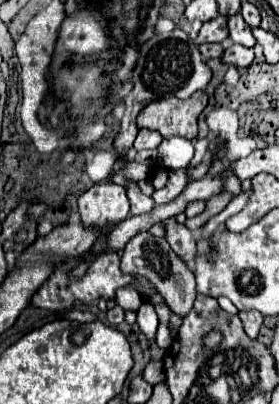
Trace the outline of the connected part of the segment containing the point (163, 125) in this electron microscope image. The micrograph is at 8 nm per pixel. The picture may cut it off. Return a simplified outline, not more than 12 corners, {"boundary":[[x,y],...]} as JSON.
{"boundary":[[204,91],[148,103],[136,123],[164,139],[196,139]]}

